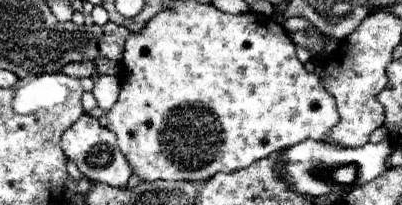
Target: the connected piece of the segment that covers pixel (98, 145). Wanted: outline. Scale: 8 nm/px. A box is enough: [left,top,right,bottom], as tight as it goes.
[62,114,132,186]

